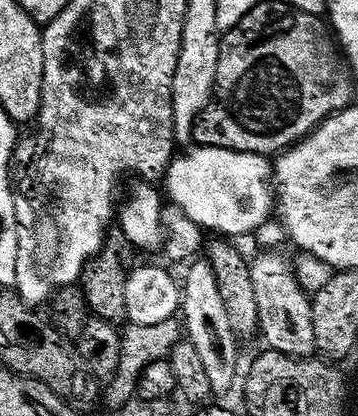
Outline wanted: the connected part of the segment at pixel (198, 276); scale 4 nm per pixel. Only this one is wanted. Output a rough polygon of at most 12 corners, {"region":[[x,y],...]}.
{"region":[[214,268],[182,278],[182,330],[213,395],[236,382],[238,339]]}

